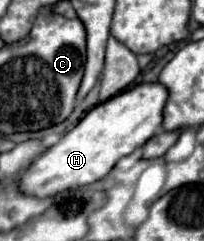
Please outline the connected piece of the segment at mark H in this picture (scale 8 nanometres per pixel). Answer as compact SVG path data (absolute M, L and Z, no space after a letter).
M139 83L131 89L125 89L121 91L119 95L107 99L105 103L99 103L97 107L93 107L81 121L75 129L71 129L67 135L61 137L61 141L53 147L49 147L21 177L21 191L27 193L27 195L35 195L35 197L51 197L51 195L57 195L59 191L65 191L65 189L75 189L75 187L81 187L81 185L89 185L89 183L95 183L99 181L101 177L105 177L113 167L115 163L133 153L137 147L143 147L163 125L163 109L165 109L165 103L167 103L167 97L169 97L169 91L165 85L161 83Z

